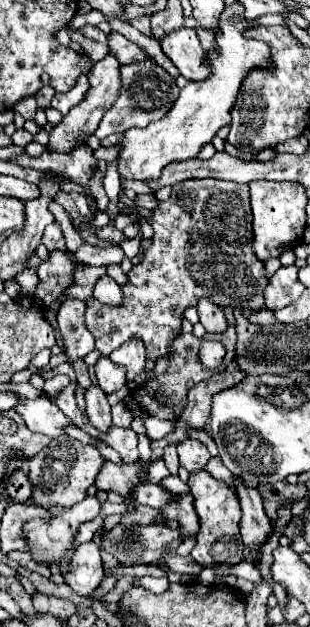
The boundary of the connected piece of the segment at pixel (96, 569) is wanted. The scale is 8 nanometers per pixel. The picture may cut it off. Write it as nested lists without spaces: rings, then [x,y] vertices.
[[[83,543],[75,549],[69,571],[65,573],[65,583],[77,593],[77,595],[89,595],[101,581],[103,581],[103,565],[99,547],[93,543]]]

